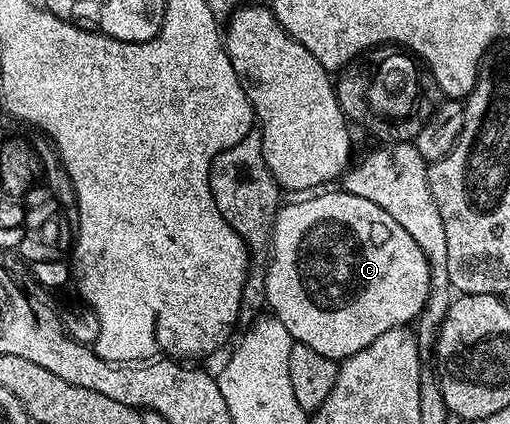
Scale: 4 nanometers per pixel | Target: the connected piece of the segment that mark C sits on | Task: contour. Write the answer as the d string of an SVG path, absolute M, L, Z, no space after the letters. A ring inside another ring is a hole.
M327 189L322 193L312 194L310 197L299 197L296 198L299 199L296 203L284 202L280 206L279 211L275 214L275 224L271 230L271 261L267 264L265 293L270 314L279 319L281 325L285 325L285 329L289 329L294 342L309 345L309 349L315 350L316 353L322 353L324 357L342 361L353 353L365 349L365 345L373 345L373 341L377 341L377 337L381 337L381 333L394 327L406 327L416 322L428 297L431 296L431 270L425 253L421 253L421 248L417 246L417 241L413 241L413 237L409 237L409 233L405 233L405 229L401 229L401 225L397 225L397 221L393 221L393 217L389 217L389 213L385 213L385 209L367 203L365 197L350 195L348 191L331 190L335 189Z

